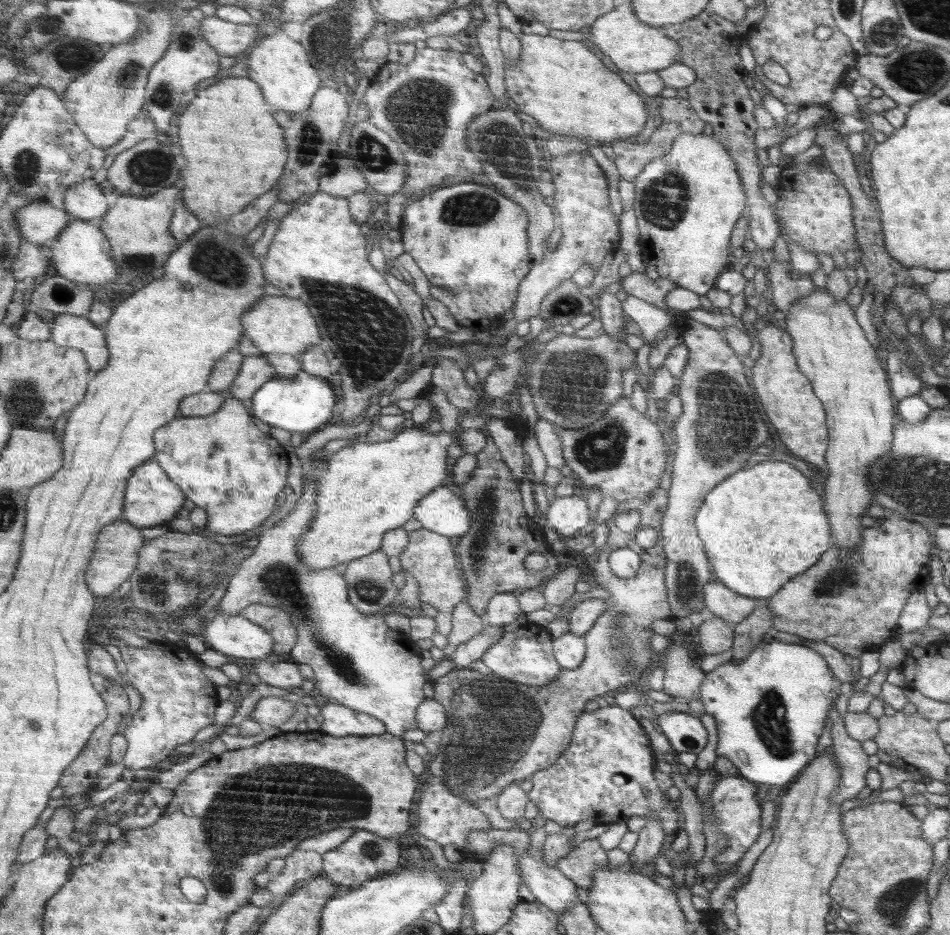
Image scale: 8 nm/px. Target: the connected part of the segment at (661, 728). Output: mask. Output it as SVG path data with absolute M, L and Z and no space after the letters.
M671 712L654 716L655 728L669 740L679 752L698 755L708 744L708 732L702 722L690 713Z

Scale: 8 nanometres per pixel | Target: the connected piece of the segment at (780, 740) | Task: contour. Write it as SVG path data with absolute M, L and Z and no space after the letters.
M778 640L760 642L742 661L731 660L708 672L701 693L718 729L715 754L728 758L741 777L760 786L788 784L814 758L828 702L838 694L832 675L819 651Z

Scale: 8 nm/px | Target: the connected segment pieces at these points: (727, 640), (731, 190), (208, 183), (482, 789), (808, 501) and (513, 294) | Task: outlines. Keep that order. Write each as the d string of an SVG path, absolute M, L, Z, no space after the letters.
M713 615L705 617L699 626L698 646L704 654L726 652L733 644L734 625Z
M680 134L678 138L674 139L674 144L670 147L670 150L661 156L660 158L651 160L643 169L642 172L636 177L635 180L635 205L634 205L634 217L637 221L637 225L640 231L639 242L642 246L643 258L646 261L646 265L654 266L658 276L662 278L671 279L675 284L678 284L680 288L691 290L698 296L706 296L706 292L710 292L714 288L716 278L720 278L720 270L728 258L728 240L730 240L730 234L732 230L735 230L735 226L744 212L744 208L748 206L746 204L746 190L742 190L743 181L740 178L739 170L736 169L735 159L732 158L730 151L723 145L723 143L716 141L712 136L706 136L702 134Z
M227 78L211 84L196 95L182 120L182 144L184 154L190 160L190 168L184 170L184 180L181 182L183 202L194 211L203 224L214 226L226 222L236 216L246 204L250 204L260 194L275 188L283 176L284 166L290 151L284 142L284 130L272 116L273 108L266 106L264 94L260 85L250 78Z
M634 537L634 540L632 540L632 543L630 543L630 547L632 547L632 550L637 552L641 561L640 566L638 567L638 570L633 577L620 578L620 576L616 576L616 574L612 572L612 568L610 568L610 564L608 564L608 560L610 560L610 554L612 554L614 550L612 546L608 546L608 554L604 554L604 558L600 560L600 566L593 566L592 575L594 576L595 580L598 580L597 583L599 586L603 586L608 590L615 604L609 606L603 617L595 622L594 628L592 628L590 632L583 636L586 639L586 656L584 657L583 664L578 666L578 668L562 669L559 676L556 677L556 680L548 682L548 685L544 685L544 687L520 684L519 682L498 677L494 674L483 674L479 671L469 669L468 667L463 669L454 669L453 671L440 676L440 678L433 682L433 699L436 700L436 702L439 702L444 707L444 709L447 710L447 725L444 726L442 730L443 736L438 740L438 755L434 756L433 760L430 761L430 764L428 764L430 772L434 774L434 776L432 776L432 780L444 784L455 796L461 796L461 798L464 798L468 801L477 802L478 800L486 799L494 800L496 797L499 797L499 795L503 793L503 791L507 789L509 785L519 781L523 782L529 778L532 778L536 773L539 773L546 768L552 767L552 764L554 764L558 758L562 757L563 752L568 749L568 746L571 745L571 742L574 741L575 738L579 735L582 721L586 721L590 717L590 713L587 709L588 702L596 702L596 698L611 698L614 693L624 692L627 687L632 687L632 682L641 682L643 680L644 685L646 683L648 684L646 676L652 670L654 670L656 666L658 666L658 663L662 659L662 654L657 653L656 650L652 649L652 638L656 638L656 622L654 622L654 620L670 620L674 619L674 615L672 614L671 604L667 594L666 570L668 560L665 558L663 552L663 542L661 541L661 537L658 537L655 546L646 549L637 547L636 544L634 544L635 542L636 537Z
M784 460L780 462L760 462L752 468L742 470L740 474L732 474L728 482L720 482L708 493L706 500L696 514L695 526L698 535L703 539L708 559L716 573L716 580L742 596L755 600L774 596L784 584L802 574L820 560L830 546L830 524L824 514L824 506L820 504L820 496L806 480L806 476L790 468Z
M462 182L436 189L419 200L409 201L404 207L400 232L403 252L412 256L432 283L430 295L449 309L460 327L477 331L488 329L496 316L506 310L512 312L515 307L519 286L532 270L526 227L528 216L514 200L494 188Z

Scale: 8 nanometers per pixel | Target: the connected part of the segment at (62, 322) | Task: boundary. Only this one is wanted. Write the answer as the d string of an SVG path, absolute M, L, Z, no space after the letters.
M57 316L53 324L52 340L60 346L80 348L87 355L92 369L98 373L110 364L111 351L107 332L88 316Z

